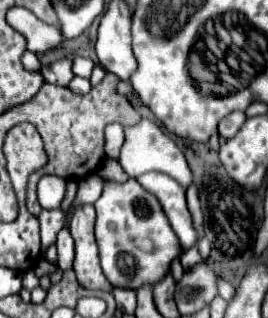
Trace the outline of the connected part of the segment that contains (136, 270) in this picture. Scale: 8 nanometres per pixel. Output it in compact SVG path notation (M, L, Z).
M134 178L120 184L104 180L102 196L94 203L94 234L104 276L120 288L140 288L146 282L158 282L168 272L170 262L180 254L174 230L156 196L146 192Z

